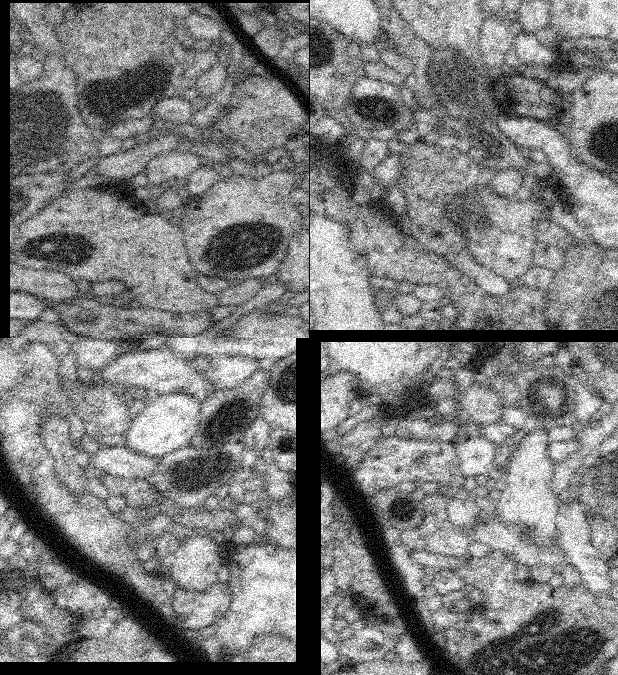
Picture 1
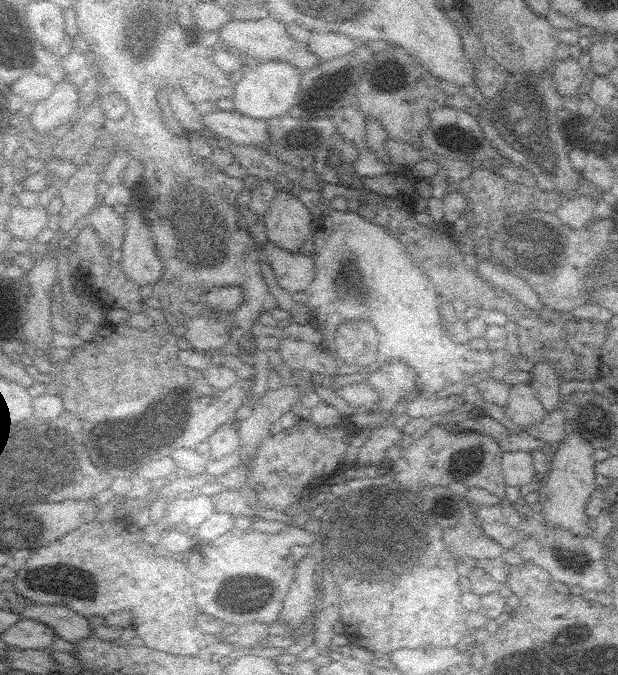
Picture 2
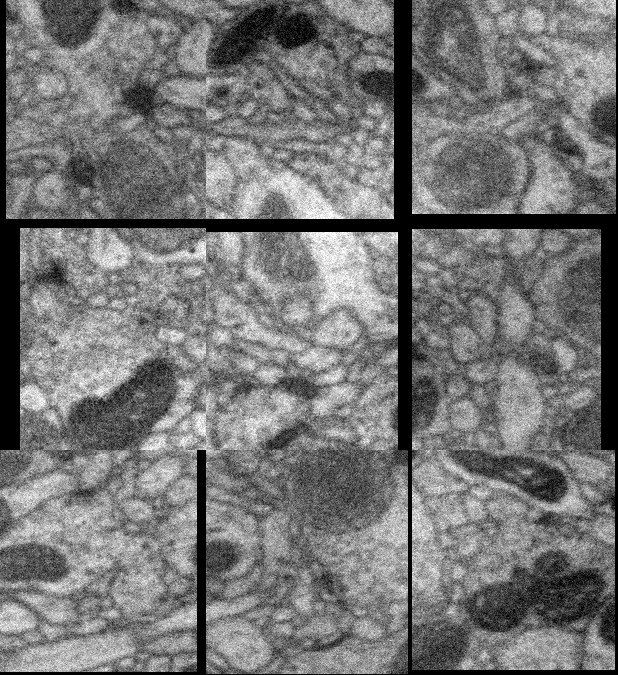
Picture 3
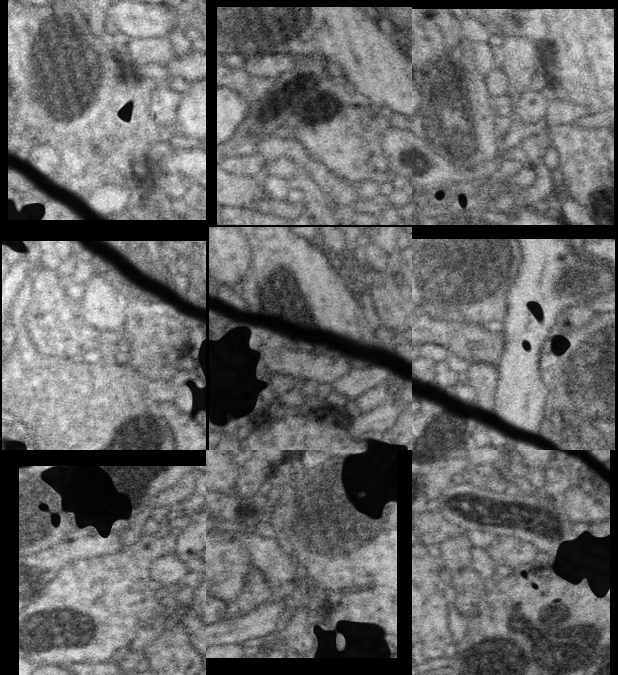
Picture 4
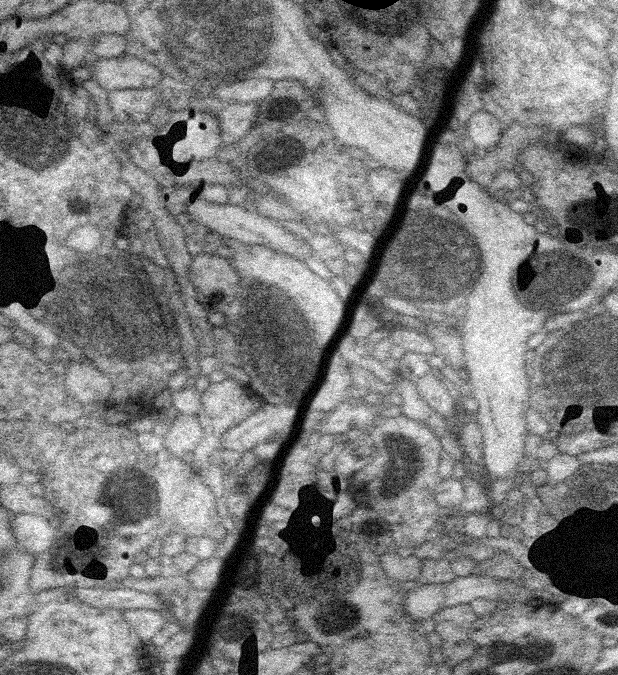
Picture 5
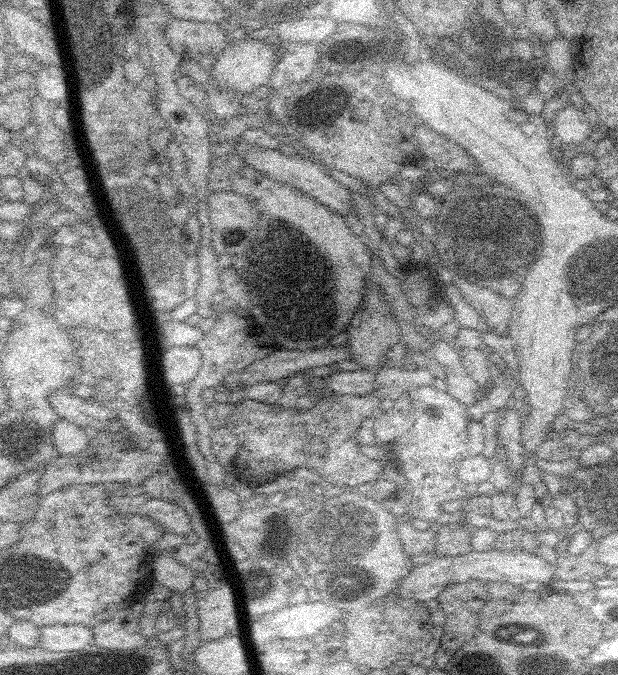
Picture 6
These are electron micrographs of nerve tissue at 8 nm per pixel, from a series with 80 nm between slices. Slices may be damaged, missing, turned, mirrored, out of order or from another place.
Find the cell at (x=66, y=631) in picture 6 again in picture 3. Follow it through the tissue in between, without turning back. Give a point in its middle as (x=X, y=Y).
(x=12, y=618)

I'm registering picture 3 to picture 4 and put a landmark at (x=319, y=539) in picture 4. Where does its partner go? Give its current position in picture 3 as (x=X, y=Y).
(x=324, y=516)

